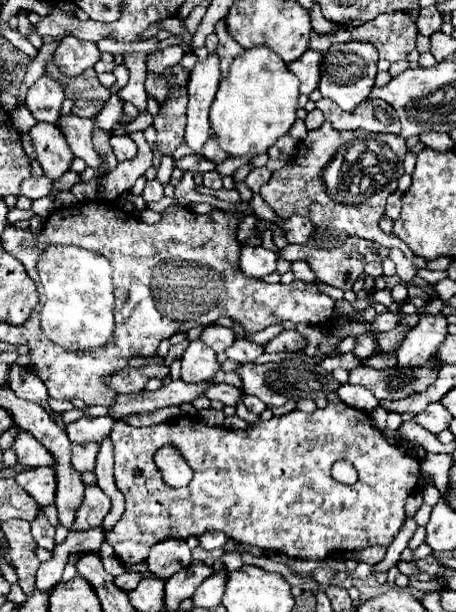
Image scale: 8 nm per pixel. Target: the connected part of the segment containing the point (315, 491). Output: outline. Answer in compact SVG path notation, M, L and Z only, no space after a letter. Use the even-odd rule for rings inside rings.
M329 402L327 408L311 414L293 410L245 430L207 426L203 420L185 416L151 428L133 428L117 420L111 440L115 452L115 484L125 496L125 512L119 524L105 532L105 540L127 566L145 562L151 546L161 540L201 536L203 532L223 532L239 544L259 546L297 560L323 560L331 552L389 546L401 530L405 500L417 488L419 478L419 462L389 444L383 434L373 428L369 414L343 402ZM163 444L177 446L191 466L193 480L187 488L171 488L163 482L153 460L155 450ZM337 460L351 460L359 474L355 486L345 486L331 476L331 466Z

